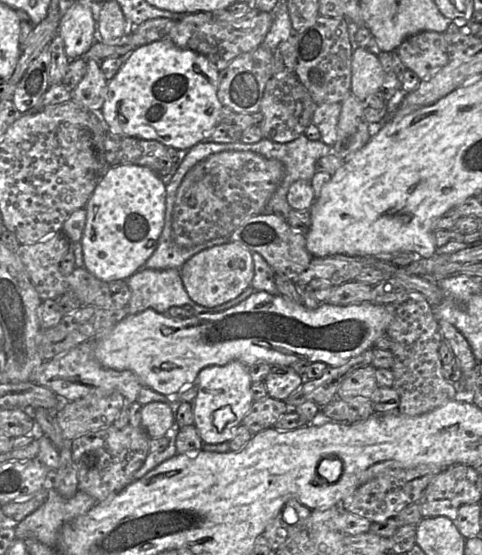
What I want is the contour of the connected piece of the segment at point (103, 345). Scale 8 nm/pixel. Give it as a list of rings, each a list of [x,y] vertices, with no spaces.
[[[256,291],[239,304],[216,313],[195,313],[192,317],[176,319],[148,308],[137,314],[127,315],[96,339],[94,354],[102,366],[131,371],[143,386],[168,395],[180,392],[186,385],[195,383],[202,368],[210,365],[222,366],[234,360],[247,367],[257,362],[266,362],[272,366],[290,366],[295,361],[323,362],[329,367],[341,366],[374,347],[375,342],[386,333],[392,318],[392,304],[362,302],[338,306],[322,303],[317,308],[310,309],[281,294]]]

